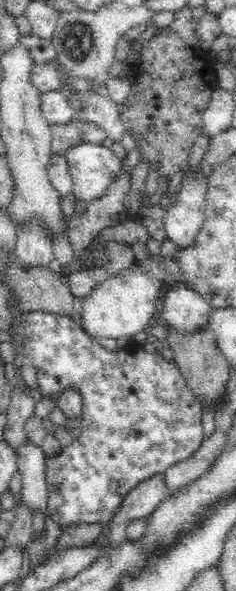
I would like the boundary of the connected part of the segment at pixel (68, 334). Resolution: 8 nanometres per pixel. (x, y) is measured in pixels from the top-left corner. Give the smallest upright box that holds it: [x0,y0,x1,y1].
[23,310,205,528]

